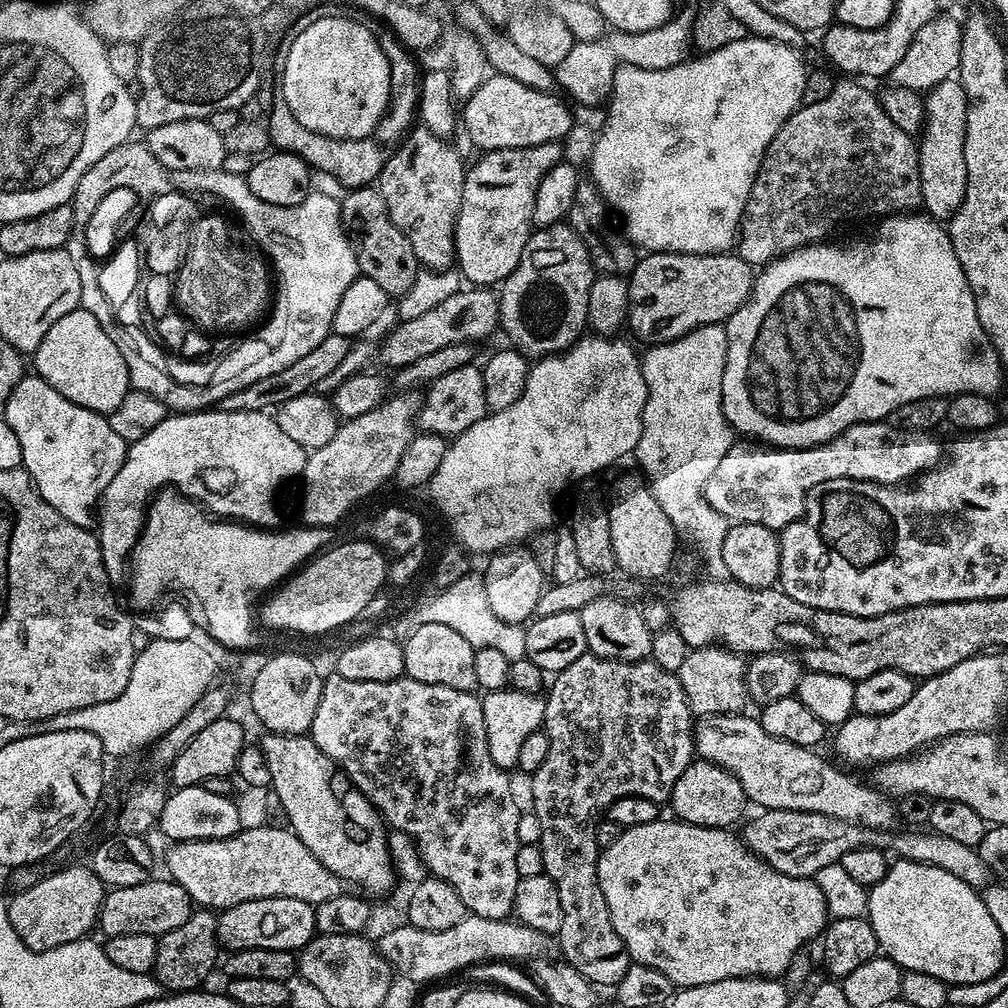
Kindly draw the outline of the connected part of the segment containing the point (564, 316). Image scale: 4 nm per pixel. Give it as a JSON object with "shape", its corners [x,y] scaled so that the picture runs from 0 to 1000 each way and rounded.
{"shape":[[[563,221],[529,229],[519,256],[494,286],[495,324],[504,332],[503,340],[525,355],[544,355],[566,345],[576,336],[583,320],[588,277],[589,267],[581,244]]]}

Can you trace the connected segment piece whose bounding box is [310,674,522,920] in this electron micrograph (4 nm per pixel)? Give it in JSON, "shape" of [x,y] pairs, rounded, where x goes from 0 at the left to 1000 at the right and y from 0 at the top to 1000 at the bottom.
{"shape":[[[329,669],[322,674],[321,680],[319,681],[319,692],[315,696],[315,708],[312,708],[312,716],[310,717],[308,729],[310,734],[315,740],[315,744],[319,744],[319,748],[323,748],[340,769],[342,766],[342,768],[349,773],[348,781],[352,783],[352,785],[358,786],[359,789],[373,801],[374,806],[381,811],[382,818],[389,823],[394,821],[394,823],[397,824],[394,826],[400,827],[412,837],[413,842],[417,844],[417,850],[419,851],[422,862],[424,862],[430,870],[438,872],[438,875],[445,876],[453,885],[454,890],[457,891],[465,906],[477,909],[478,911],[503,913],[509,908],[512,899],[512,884],[514,883],[514,877],[518,870],[518,862],[510,856],[510,854],[514,852],[514,843],[517,838],[514,835],[514,812],[516,811],[518,802],[517,799],[512,799],[512,790],[508,787],[508,774],[504,771],[507,769],[505,769],[501,763],[494,761],[490,756],[490,752],[486,752],[486,740],[482,736],[482,716],[480,715],[476,695],[477,691],[475,689],[459,687],[458,685],[446,685],[446,681],[431,681],[430,679],[424,679],[423,677],[415,677],[414,675],[408,675],[408,673],[403,670],[398,671],[395,675],[388,675],[387,677],[347,677],[347,673],[339,673],[338,671]]]}

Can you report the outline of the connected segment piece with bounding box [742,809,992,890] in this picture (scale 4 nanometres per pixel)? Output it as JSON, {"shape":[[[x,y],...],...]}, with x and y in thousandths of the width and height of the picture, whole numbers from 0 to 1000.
{"shape":[[[759,803],[752,808],[754,809],[737,818],[738,836],[743,844],[749,846],[755,853],[759,853],[766,862],[785,870],[805,872],[816,860],[832,856],[835,847],[844,843],[851,841],[881,843],[883,840],[889,846],[886,848],[892,852],[942,863],[947,870],[953,871],[959,878],[969,883],[978,881],[984,871],[981,860],[967,840],[924,823],[901,821],[897,823],[899,825],[874,824],[815,807],[780,803]]]}

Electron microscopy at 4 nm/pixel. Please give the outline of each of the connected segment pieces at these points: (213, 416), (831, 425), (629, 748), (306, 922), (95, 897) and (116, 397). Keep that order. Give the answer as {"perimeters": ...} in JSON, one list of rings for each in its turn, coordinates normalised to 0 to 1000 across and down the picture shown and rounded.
{"perimeters":[[[[265,408],[187,409],[176,412],[170,421],[171,425],[154,425],[127,445],[127,450],[133,450],[133,446],[147,448],[143,452],[147,472],[139,472],[139,484],[147,492],[135,492],[135,488],[115,492],[115,488],[106,488],[97,497],[97,516],[103,519],[97,524],[97,531],[108,573],[122,572],[128,566],[128,553],[140,532],[141,513],[149,493],[159,485],[170,482],[193,494],[211,513],[241,518],[253,525],[274,526],[279,523],[274,491],[285,476],[293,472],[295,475],[302,467],[303,444],[291,438]]],[[[886,212],[870,222],[873,223],[869,226],[869,235],[858,242],[841,242],[838,246],[832,246],[826,240],[802,242],[767,258],[755,269],[758,271],[754,270],[749,275],[742,298],[720,318],[722,346],[716,371],[716,401],[718,414],[722,416],[727,430],[747,433],[750,436],[747,438],[768,444],[806,444],[809,440],[826,437],[845,421],[876,418],[884,414],[891,403],[899,403],[899,399],[907,399],[911,395],[943,395],[949,389],[965,389],[982,394],[989,392],[988,388],[996,381],[998,365],[992,360],[992,353],[970,315],[968,297],[950,260],[950,252],[946,252],[939,225],[920,212]]],[[[581,649],[577,653],[573,653],[573,657],[565,657],[565,661],[562,661],[562,665],[551,668],[549,675],[552,676],[549,677],[548,684],[542,687],[540,696],[539,725],[543,726],[546,732],[546,744],[542,747],[542,756],[538,756],[538,760],[534,760],[534,764],[527,767],[528,798],[526,798],[526,802],[527,805],[534,808],[534,815],[538,815],[538,831],[535,839],[538,843],[540,867],[547,871],[550,879],[553,880],[554,895],[558,899],[558,919],[554,926],[554,944],[556,942],[555,947],[563,952],[565,958],[569,958],[569,962],[573,962],[573,966],[577,966],[587,976],[610,978],[617,970],[617,966],[621,966],[625,949],[617,931],[613,931],[613,923],[609,923],[609,915],[605,915],[605,903],[601,899],[601,891],[597,891],[597,879],[593,879],[591,817],[596,814],[607,797],[618,790],[636,790],[652,796],[662,795],[666,791],[669,776],[673,776],[673,772],[677,772],[677,764],[681,764],[681,760],[686,758],[688,753],[688,707],[687,701],[683,699],[681,688],[677,685],[677,677],[671,672],[670,667],[661,666],[646,653],[617,657],[616,655],[593,653]]],[[[260,891],[221,902],[214,910],[214,932],[226,942],[261,940],[293,945],[309,935],[313,923],[313,902],[296,891]]],[[[75,857],[61,865],[41,868],[36,876],[28,881],[19,882],[16,890],[8,893],[10,919],[22,931],[30,942],[54,942],[54,938],[65,938],[65,935],[84,932],[90,921],[96,920],[99,900],[105,888],[105,879],[91,865],[90,860]]],[[[81,305],[65,312],[65,315],[58,315],[58,319],[50,323],[46,335],[42,335],[34,351],[34,357],[35,372],[50,379],[50,383],[54,383],[62,395],[69,395],[69,399],[85,407],[110,411],[121,403],[121,397],[129,388],[125,355],[121,355],[121,347],[113,343],[113,338],[107,334],[105,327],[101,327],[97,315]]]]}

